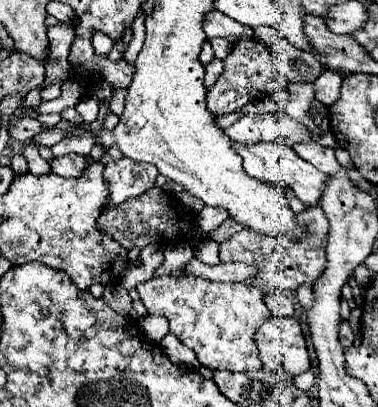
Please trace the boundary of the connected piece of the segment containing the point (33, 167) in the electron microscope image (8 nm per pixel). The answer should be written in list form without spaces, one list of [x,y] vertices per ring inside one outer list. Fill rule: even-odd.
[[[28,145],[24,150],[24,156],[28,164],[28,170],[33,175],[43,175],[50,172],[50,167],[47,161],[45,161],[36,145]]]

